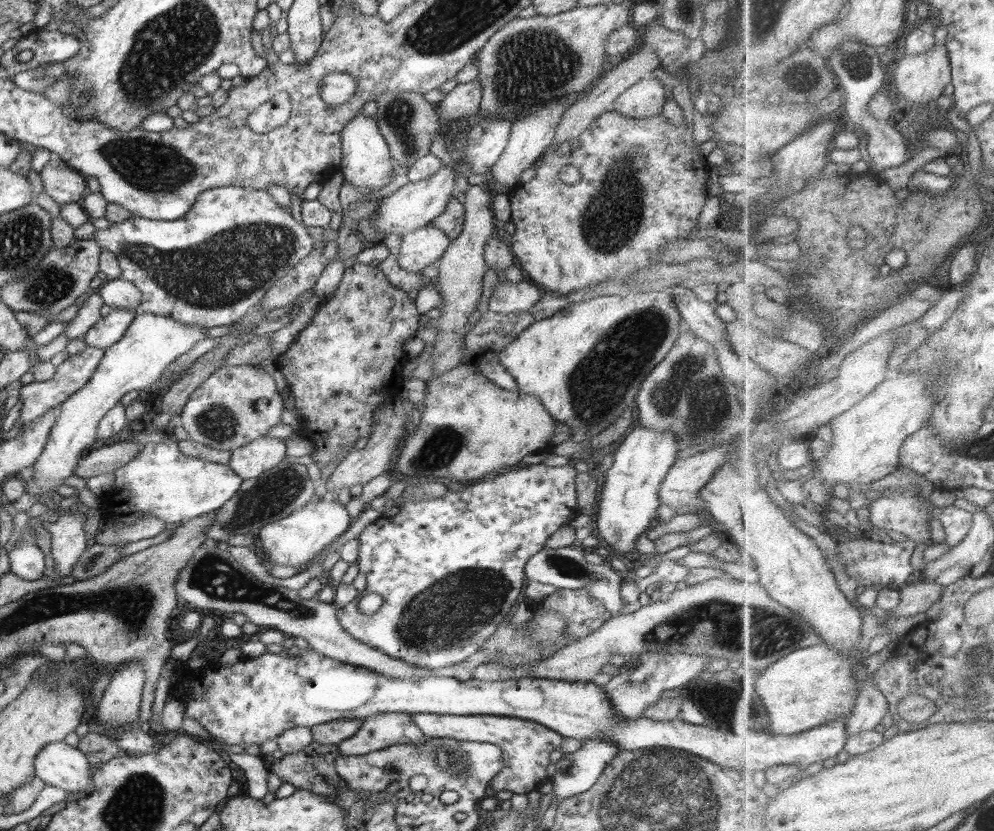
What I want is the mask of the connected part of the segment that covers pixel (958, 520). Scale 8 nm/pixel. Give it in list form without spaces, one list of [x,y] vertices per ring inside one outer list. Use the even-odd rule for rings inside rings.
[[[954,505],[936,507],[933,510],[933,517],[939,519],[945,526],[946,542],[944,545],[950,548],[962,545],[975,526],[975,514]]]

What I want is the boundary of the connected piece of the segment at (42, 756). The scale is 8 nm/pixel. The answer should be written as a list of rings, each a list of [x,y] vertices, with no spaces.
[[[62,741],[42,747],[33,767],[35,775],[44,784],[64,788],[69,798],[74,799],[88,792],[93,784],[89,764],[86,755],[78,747]]]

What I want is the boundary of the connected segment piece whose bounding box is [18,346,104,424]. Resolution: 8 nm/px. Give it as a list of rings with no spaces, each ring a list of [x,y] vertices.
[[[87,346],[85,350],[82,350],[78,354],[70,355],[62,364],[58,365],[52,379],[46,382],[32,381],[28,384],[22,384],[19,388],[18,397],[18,400],[20,399],[23,402],[23,406],[20,409],[20,417],[18,418],[21,424],[41,417],[46,414],[48,410],[52,409],[52,407],[61,405],[62,402],[70,398],[72,393],[76,392],[76,390],[80,390],[80,388],[86,386],[86,382],[90,380],[90,376],[92,376],[94,370],[98,368],[102,356],[104,356],[104,349]]]

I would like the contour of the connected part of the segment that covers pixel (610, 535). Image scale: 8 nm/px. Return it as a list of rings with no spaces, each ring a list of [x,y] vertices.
[[[637,425],[614,452],[612,466],[607,476],[602,476],[605,480],[598,502],[599,510],[594,516],[596,519],[592,519],[598,528],[598,538],[606,541],[612,554],[621,556],[635,551],[638,537],[648,531],[652,520],[658,518],[657,509],[661,504],[658,492],[668,470],[677,461],[679,447],[674,433]]]

